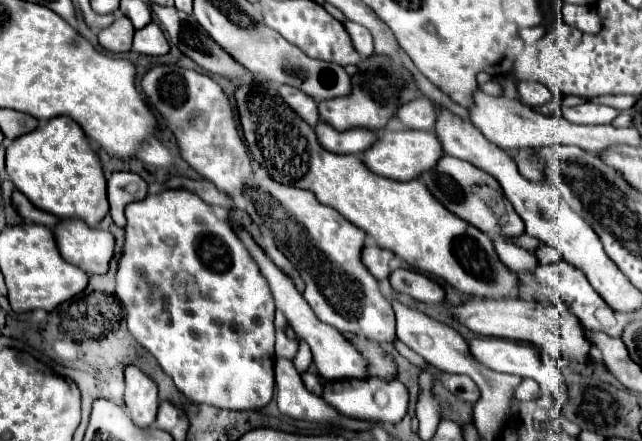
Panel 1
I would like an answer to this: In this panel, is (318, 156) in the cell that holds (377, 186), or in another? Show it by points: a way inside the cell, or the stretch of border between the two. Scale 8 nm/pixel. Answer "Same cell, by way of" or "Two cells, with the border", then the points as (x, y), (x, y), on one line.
Same cell, by way of (366, 185), (338, 192), (320, 178)

